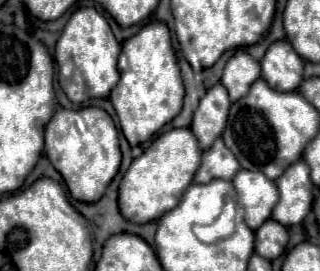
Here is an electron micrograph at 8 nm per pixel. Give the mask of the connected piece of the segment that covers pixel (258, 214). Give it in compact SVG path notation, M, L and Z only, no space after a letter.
M239 170L233 178L233 186L239 196L239 204L245 210L245 222L251 230L257 230L273 210L277 202L277 186L275 182L267 180L263 172Z

